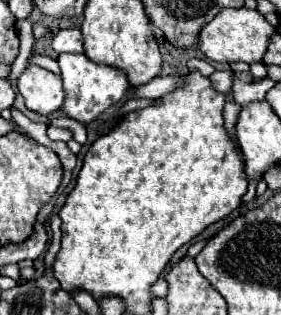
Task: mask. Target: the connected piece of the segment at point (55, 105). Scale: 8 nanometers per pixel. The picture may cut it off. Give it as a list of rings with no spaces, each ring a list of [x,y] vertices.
[[[29,65],[17,79],[17,89],[23,95],[27,109],[43,117],[51,117],[63,107],[65,93],[61,77],[43,67]]]

